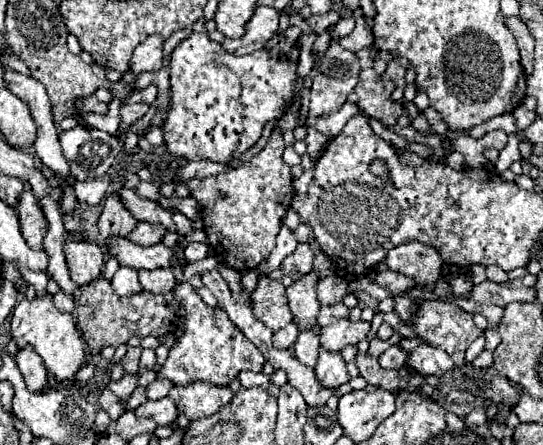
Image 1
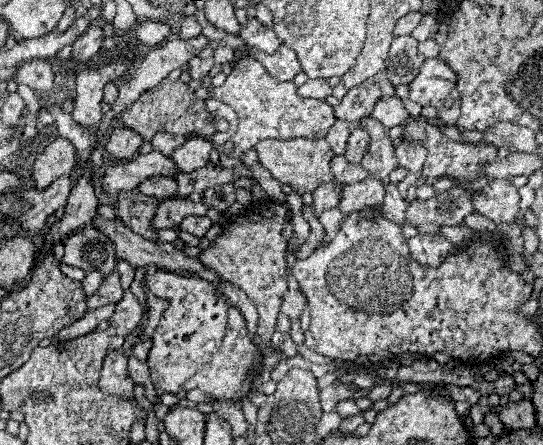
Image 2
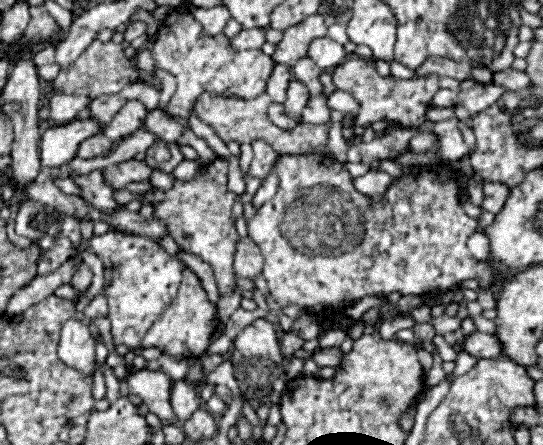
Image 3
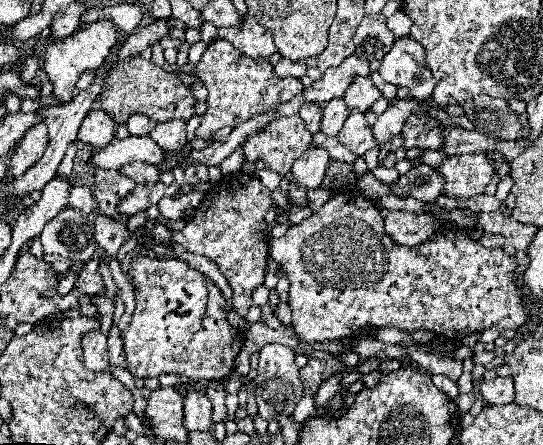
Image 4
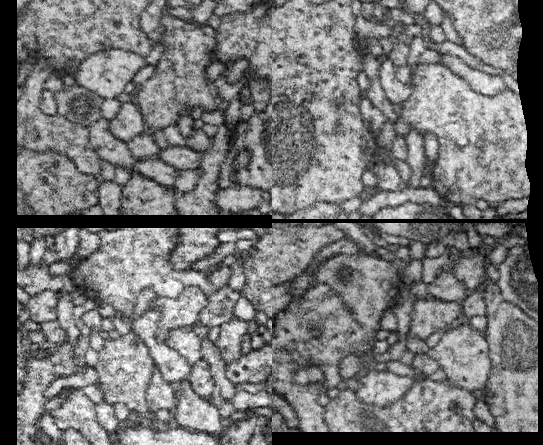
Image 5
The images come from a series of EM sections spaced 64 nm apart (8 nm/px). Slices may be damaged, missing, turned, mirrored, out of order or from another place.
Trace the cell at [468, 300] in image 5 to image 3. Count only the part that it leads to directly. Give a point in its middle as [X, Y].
[174, 434]

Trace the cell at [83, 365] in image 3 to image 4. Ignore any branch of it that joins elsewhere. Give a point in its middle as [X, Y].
[96, 357]

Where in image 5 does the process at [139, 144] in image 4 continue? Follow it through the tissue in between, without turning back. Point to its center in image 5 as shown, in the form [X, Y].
[196, 414]

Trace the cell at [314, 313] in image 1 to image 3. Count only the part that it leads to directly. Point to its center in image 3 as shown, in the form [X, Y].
[264, 157]

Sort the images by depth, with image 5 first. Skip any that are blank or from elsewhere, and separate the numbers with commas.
5, 3, 2, 4, 1

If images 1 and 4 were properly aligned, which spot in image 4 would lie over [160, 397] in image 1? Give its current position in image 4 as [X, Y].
[209, 23]

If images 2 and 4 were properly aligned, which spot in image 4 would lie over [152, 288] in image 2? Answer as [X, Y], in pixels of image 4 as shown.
[129, 270]

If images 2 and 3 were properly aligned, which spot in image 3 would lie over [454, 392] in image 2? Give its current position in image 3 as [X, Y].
[413, 331]

